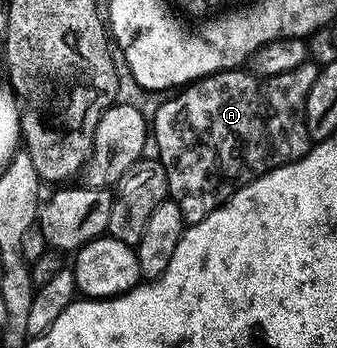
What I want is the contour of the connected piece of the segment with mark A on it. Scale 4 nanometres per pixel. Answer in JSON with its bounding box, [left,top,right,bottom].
[152,61,319,224]

